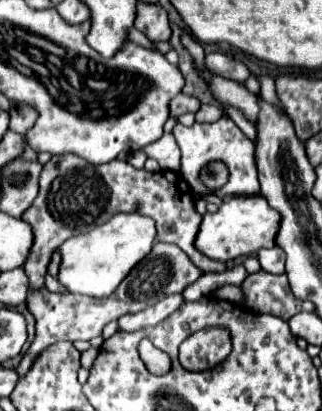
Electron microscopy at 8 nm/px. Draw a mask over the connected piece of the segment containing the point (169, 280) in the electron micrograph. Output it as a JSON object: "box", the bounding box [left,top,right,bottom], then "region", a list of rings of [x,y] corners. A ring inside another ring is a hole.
{"box":[17,242,203,376],"region":[[[157,242],[157,246],[151,248],[147,258],[143,258],[143,262],[139,262],[139,266],[135,266],[135,270],[127,274],[127,278],[119,284],[115,294],[107,298],[91,298],[91,296],[81,296],[81,294],[71,294],[71,292],[55,294],[55,292],[49,292],[45,286],[39,290],[29,288],[27,310],[35,318],[37,332],[35,332],[35,340],[31,342],[31,348],[25,352],[21,364],[17,366],[19,376],[23,376],[29,370],[31,362],[35,360],[35,354],[45,350],[47,346],[61,340],[75,342],[75,340],[97,338],[101,336],[103,326],[109,324],[111,320],[117,320],[119,316],[125,316],[129,312],[139,312],[147,306],[153,306],[165,296],[181,294],[199,276],[203,276],[203,272],[191,262],[191,258],[183,250],[179,250],[179,246]]]}

